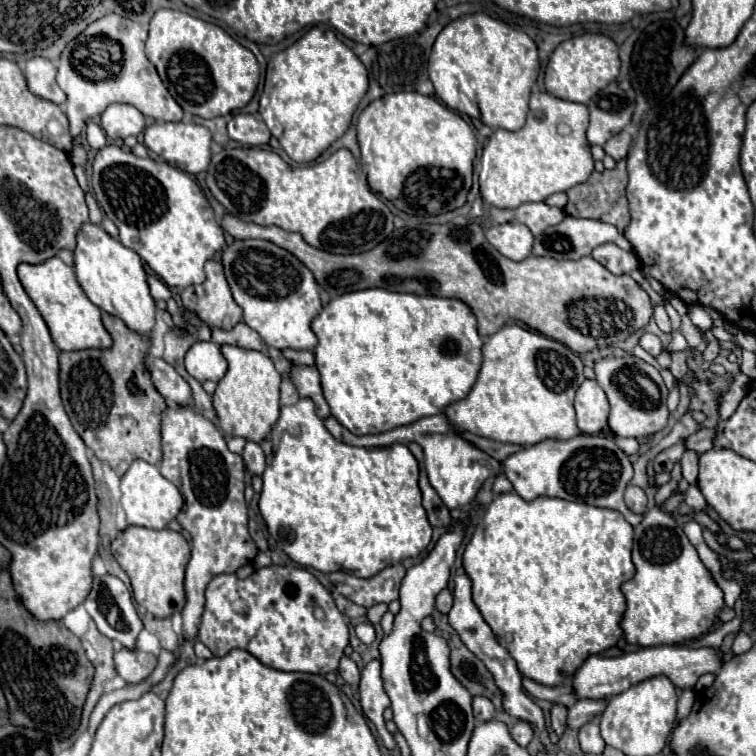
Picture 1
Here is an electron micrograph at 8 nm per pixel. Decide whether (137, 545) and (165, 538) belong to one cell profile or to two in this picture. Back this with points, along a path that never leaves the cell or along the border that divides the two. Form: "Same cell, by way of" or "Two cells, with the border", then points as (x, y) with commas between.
Same cell, by way of (136, 547), (149, 548)

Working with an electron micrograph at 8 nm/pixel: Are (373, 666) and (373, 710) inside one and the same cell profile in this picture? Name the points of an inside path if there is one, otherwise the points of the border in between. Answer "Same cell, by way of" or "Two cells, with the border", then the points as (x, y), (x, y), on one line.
Same cell, by way of (375, 688)

